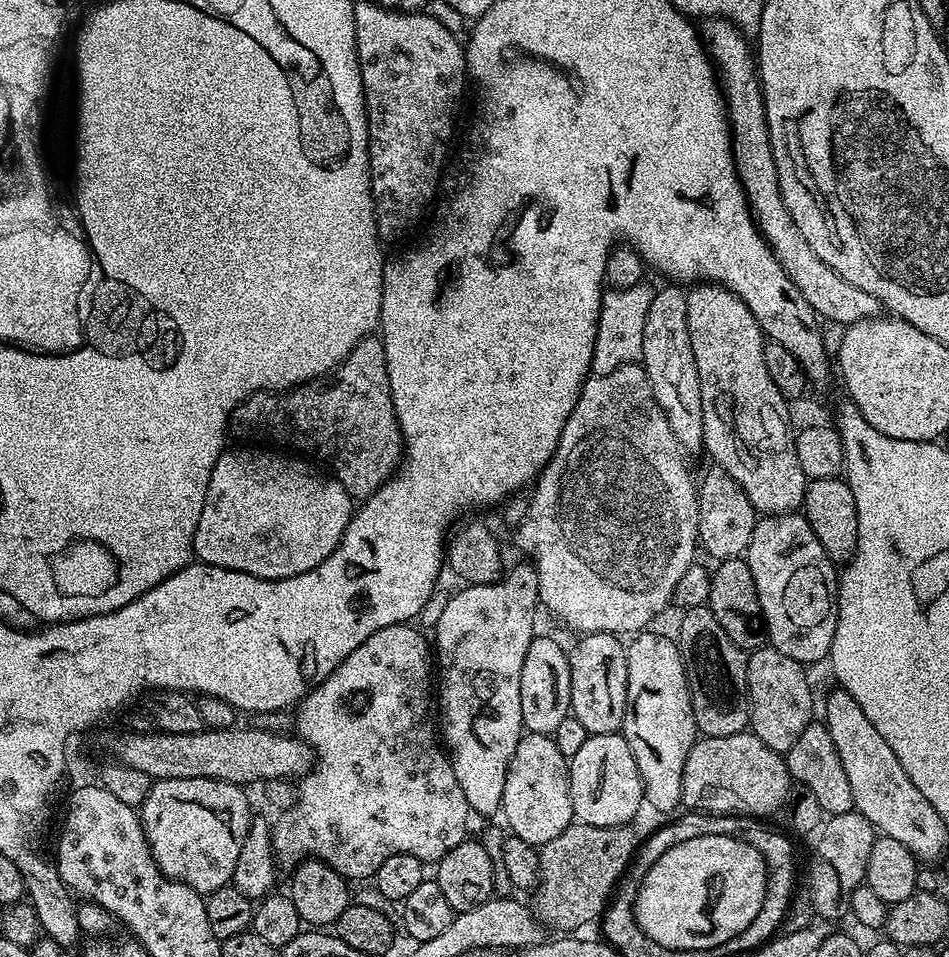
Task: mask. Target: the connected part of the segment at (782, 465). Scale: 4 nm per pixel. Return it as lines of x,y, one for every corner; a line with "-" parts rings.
700,282
695,286
689,287
686,292
685,304
690,350
694,354
694,366
698,366
698,386
702,390
703,451
712,455
711,463
715,467
726,470
726,474
730,474
730,478
734,478
734,482
738,482
738,486
746,494
746,498
750,498
750,502
755,506
757,513
766,516
777,516
778,514
797,511
804,503
804,495
810,481
806,474
802,474
802,466
798,462
798,450
796,449
794,427
792,428
792,416
788,413
788,408
790,408
789,401
784,399
784,395
778,390
778,386
774,386
774,381
770,379
770,374
766,374
766,358
764,357
766,337
764,331
758,326
754,314
746,306
746,302
742,302
742,298
738,298
733,292
720,287
719,284

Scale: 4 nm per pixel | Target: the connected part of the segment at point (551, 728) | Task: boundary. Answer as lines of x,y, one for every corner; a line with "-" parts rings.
533,635
530,650
526,650
526,658
522,662
522,722
528,732
537,732
543,736
552,736
558,726
570,715
570,666
568,652
556,640
548,636

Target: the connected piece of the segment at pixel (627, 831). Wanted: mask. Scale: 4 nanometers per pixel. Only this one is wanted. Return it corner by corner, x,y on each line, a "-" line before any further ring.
574,822
558,838
539,845
540,879
534,889
536,897
530,900
536,919
549,929
557,928
560,934
572,934
591,920
599,921
636,855
638,836
636,840
634,829
627,824
590,826

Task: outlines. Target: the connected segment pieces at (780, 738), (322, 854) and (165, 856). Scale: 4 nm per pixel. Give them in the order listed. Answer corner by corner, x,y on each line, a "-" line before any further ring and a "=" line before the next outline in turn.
765,646
748,656
746,682
748,683
748,719
750,731
766,742
770,750
786,754
798,742
802,730
813,723
812,684
808,681
805,665
794,658
786,658
782,650
=
411,623
395,624
379,628
358,650
354,650
343,660
321,684
317,684
303,700
300,701
296,712
295,735
311,746
314,753
314,763
309,772
304,773
298,780
296,805
286,810
281,816
275,817
272,829
272,849
276,851
276,859
281,865
295,866
301,860
321,860
329,864
336,873
349,882
375,877
378,866
386,862
394,854
410,854
425,862
439,862
442,857
454,850
469,835
468,816
470,809
466,802
466,794
462,794
462,786
458,786
458,778
454,778
452,761
441,741
438,739
438,728
432,725
434,720
434,668
428,665
430,660
430,644
424,641
419,627
=
210,778
157,780
140,803
140,825
164,876
207,894
231,884
242,842
246,842
250,805
245,789

